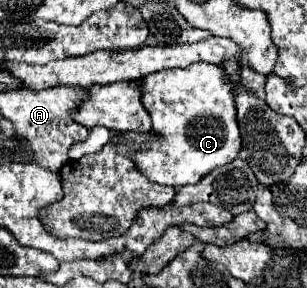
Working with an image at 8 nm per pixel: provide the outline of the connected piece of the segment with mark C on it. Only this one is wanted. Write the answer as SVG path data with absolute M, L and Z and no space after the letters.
M196 63L186 69L164 69L142 77L138 85L142 103L152 117L152 127L164 139L144 147L142 153L132 153L119 132L112 132L110 141L120 153L128 153L150 181L172 187L192 185L214 167L236 159L242 141L236 123L232 85L224 81L220 67Z

